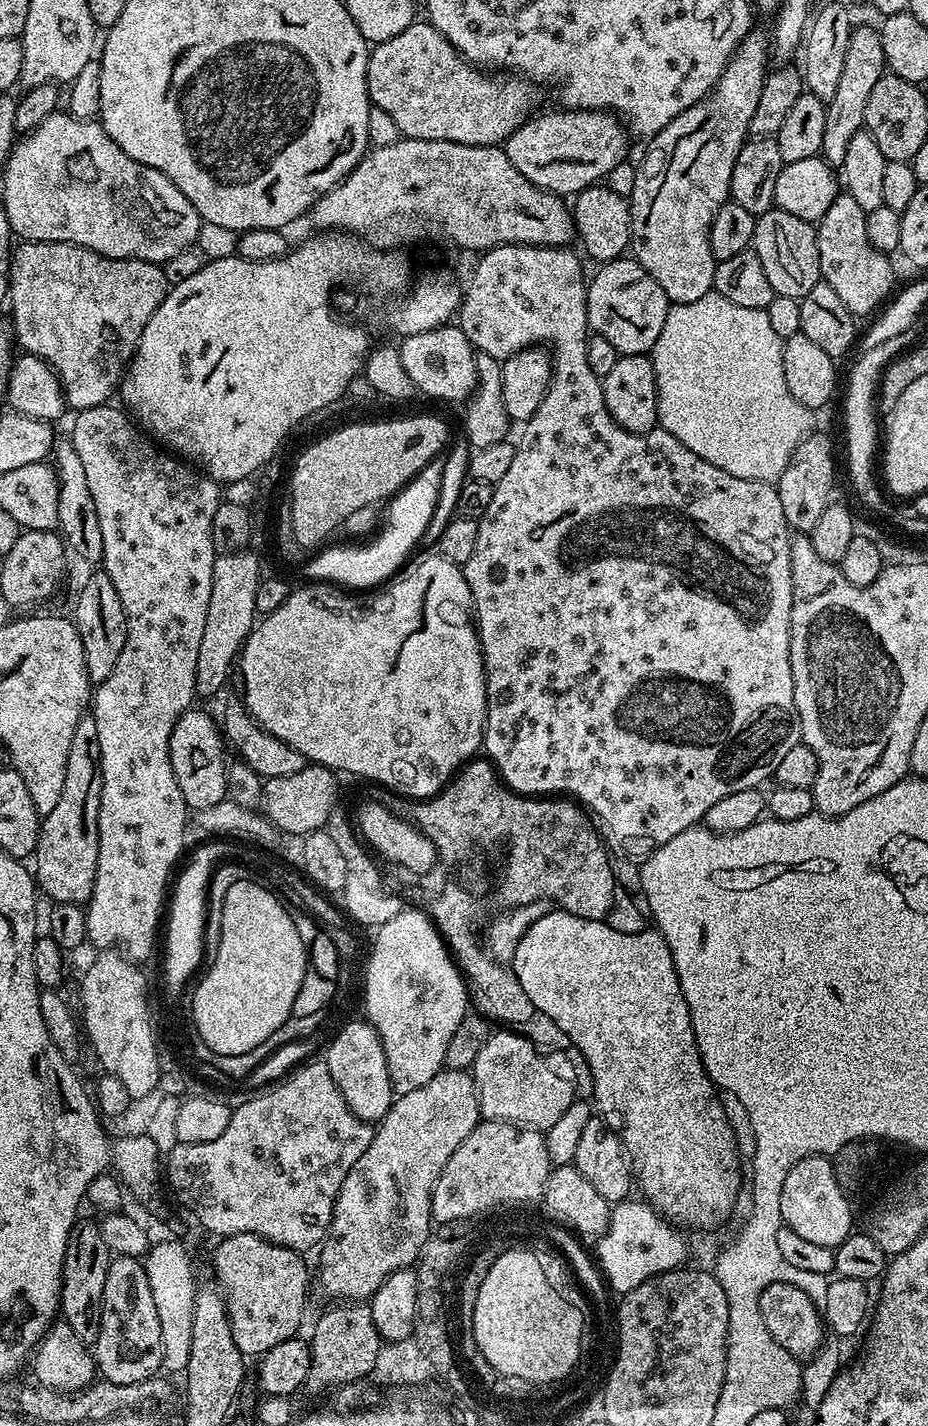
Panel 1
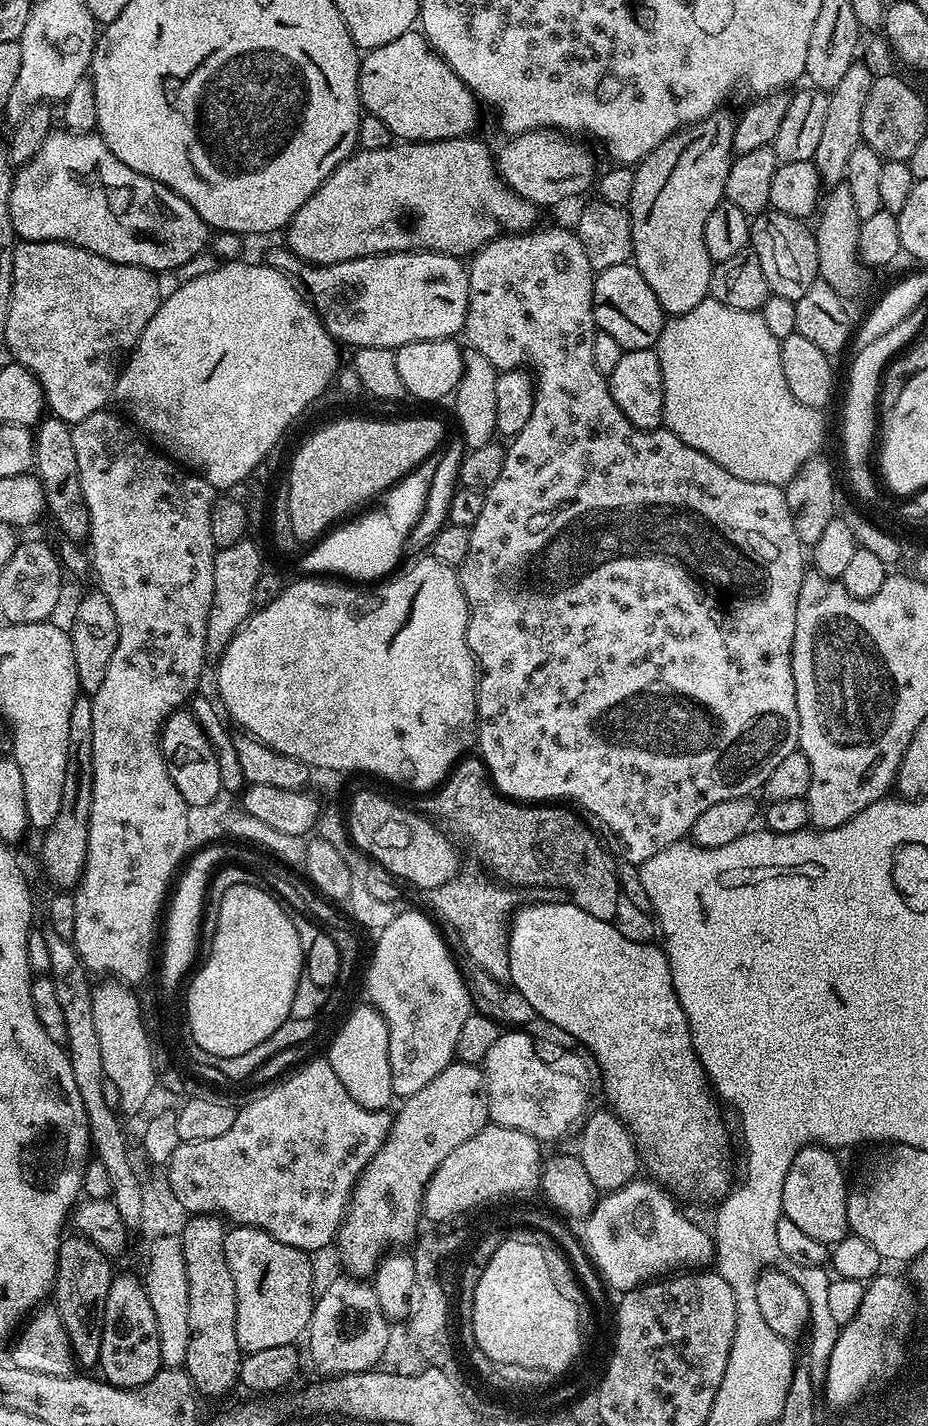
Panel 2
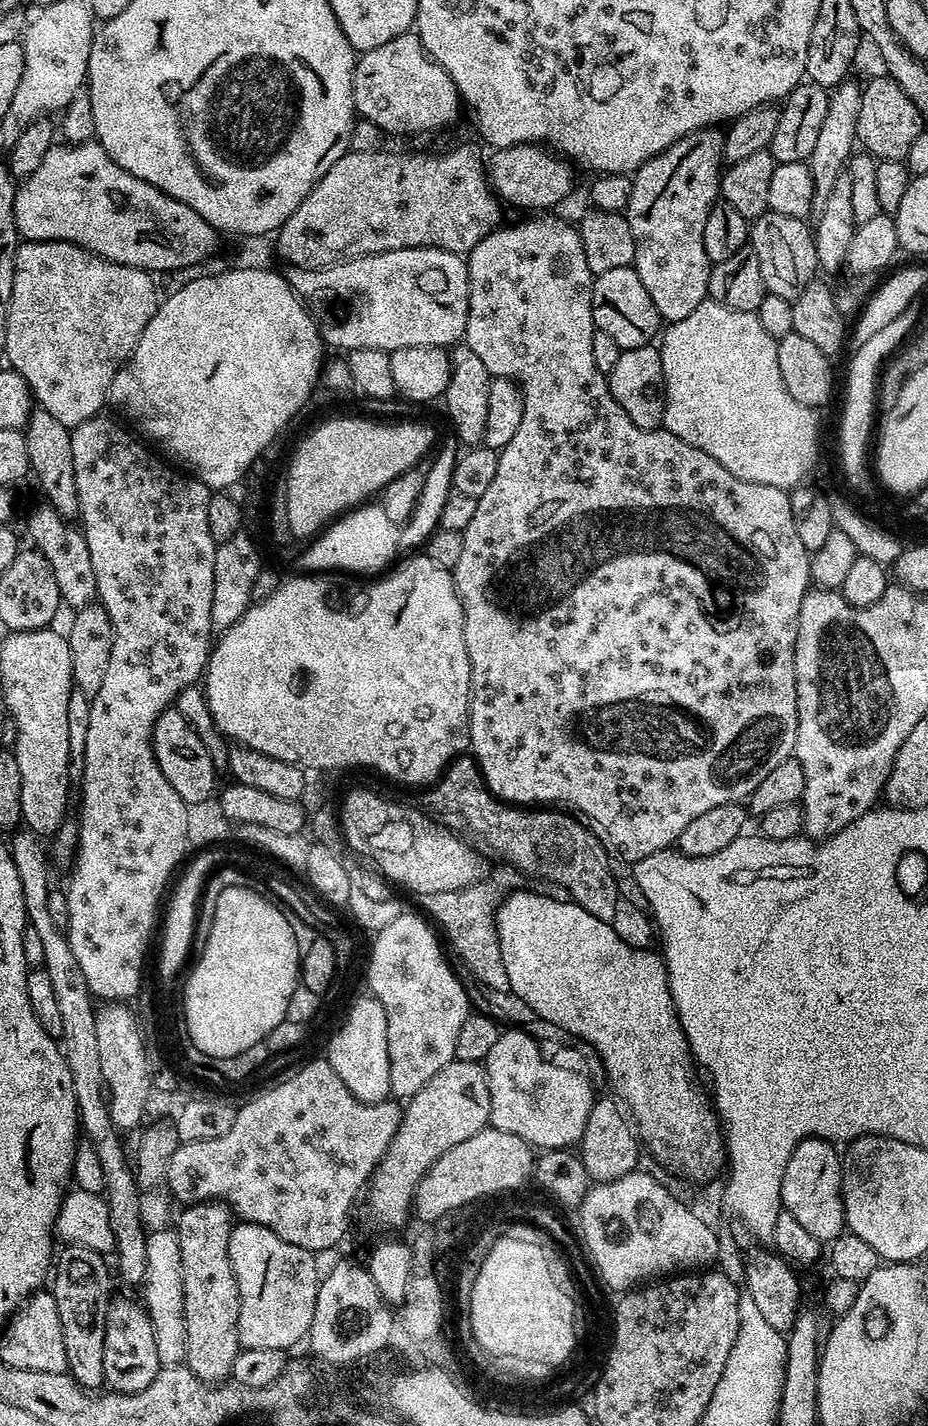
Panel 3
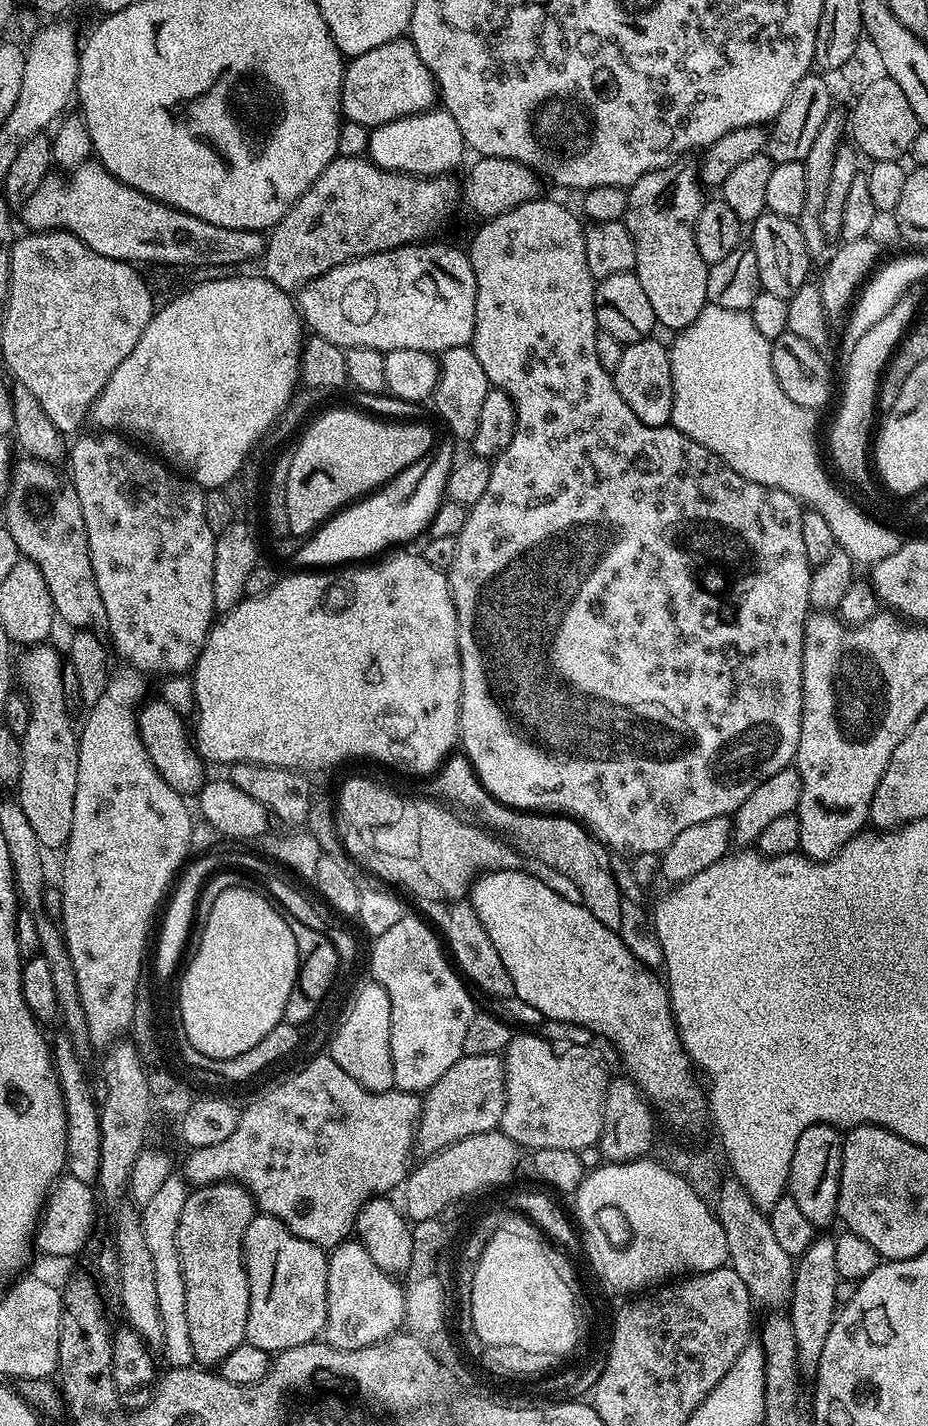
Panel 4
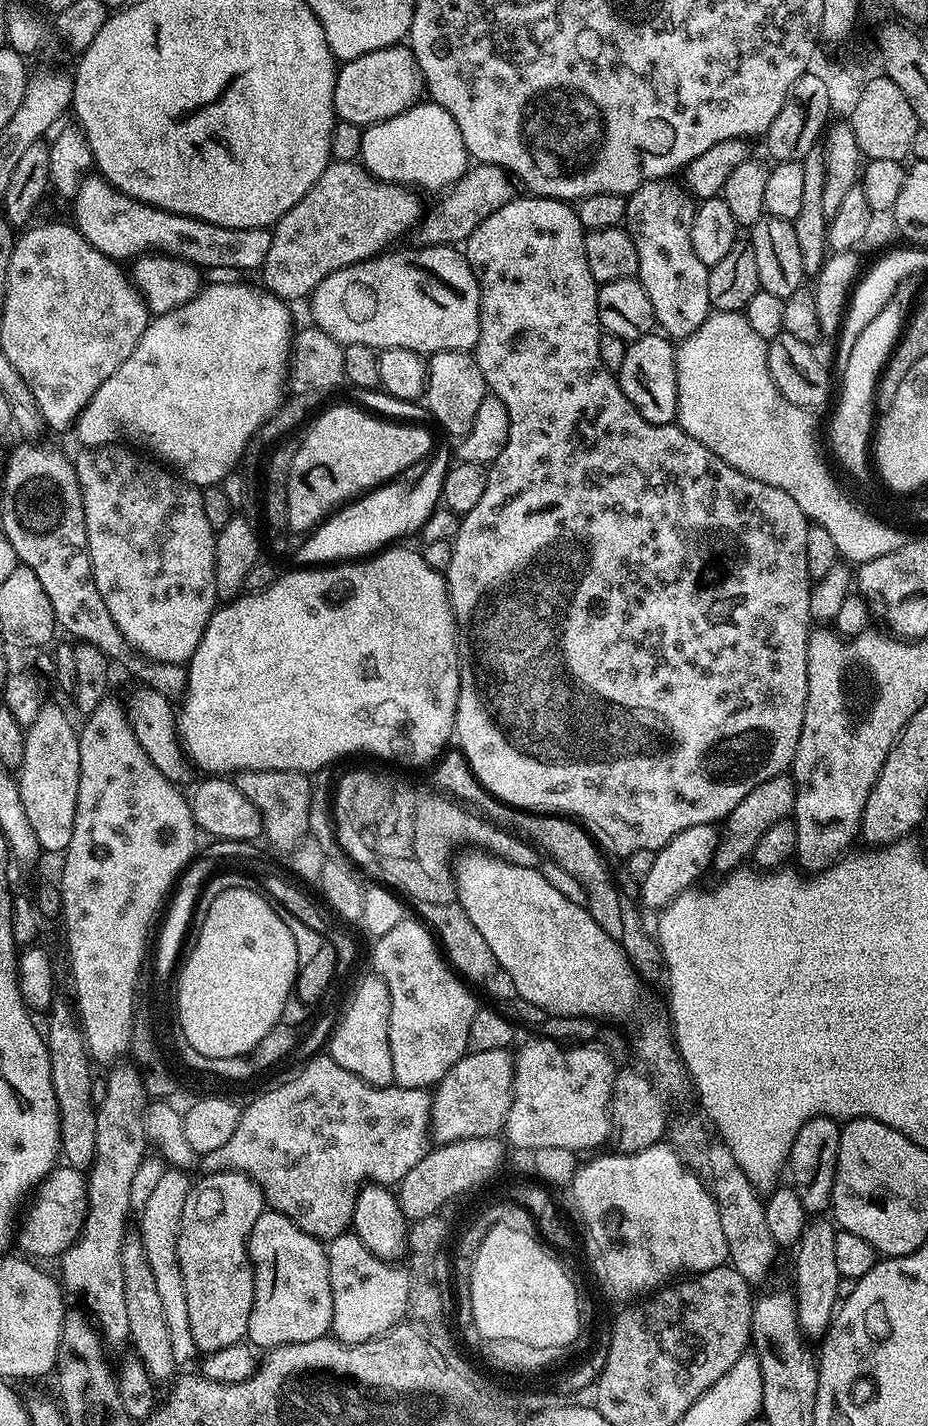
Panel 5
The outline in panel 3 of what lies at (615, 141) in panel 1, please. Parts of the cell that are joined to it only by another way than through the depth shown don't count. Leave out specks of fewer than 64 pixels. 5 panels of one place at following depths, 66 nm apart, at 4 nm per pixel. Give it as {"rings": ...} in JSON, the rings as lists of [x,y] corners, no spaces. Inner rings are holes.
{"rings":[[[515,144],[509,148],[497,148],[491,154],[493,156],[487,157],[486,160],[488,183],[505,205],[513,204],[516,208],[536,208],[532,210],[552,210],[555,209],[552,208],[555,204],[562,203],[571,194],[572,187],[576,184],[577,169],[567,159],[553,154],[547,147],[539,144]]]}

